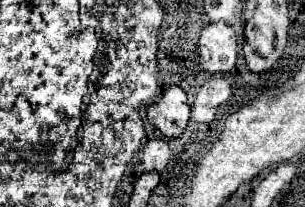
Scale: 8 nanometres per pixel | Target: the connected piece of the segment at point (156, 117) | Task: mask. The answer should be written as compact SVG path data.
M175 84L169 86L155 104L147 106L147 120L167 138L183 134L189 114L191 108L187 106L187 94Z

